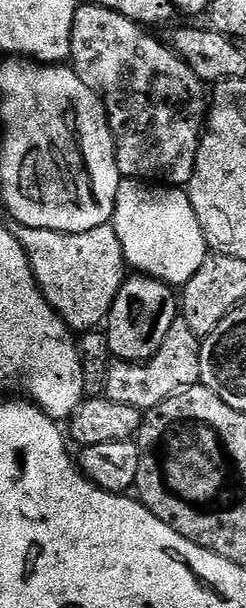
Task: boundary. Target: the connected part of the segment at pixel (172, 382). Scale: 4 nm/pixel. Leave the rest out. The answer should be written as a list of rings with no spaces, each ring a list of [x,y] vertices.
[[[177,318],[166,333],[166,342],[152,359],[143,362],[113,359],[108,365],[104,396],[114,402],[126,402],[141,410],[156,408],[166,398],[185,388],[195,388],[200,384],[200,346],[202,340],[186,326],[183,318]]]

